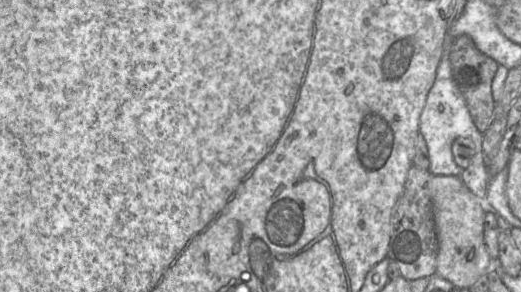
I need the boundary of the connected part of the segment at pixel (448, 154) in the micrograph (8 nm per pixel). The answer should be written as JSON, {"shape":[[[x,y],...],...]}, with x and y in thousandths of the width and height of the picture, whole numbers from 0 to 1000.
{"shape":[[[862,185],[846,192],[833,284],[820,322],[806,394],[804,455],[814,469],[820,497],[823,586],[829,599],[883,603],[887,592],[889,579],[873,558],[868,521],[868,493],[877,469],[904,473],[912,493],[912,527],[927,527],[927,459],[910,425],[894,349],[871,277]]]}

